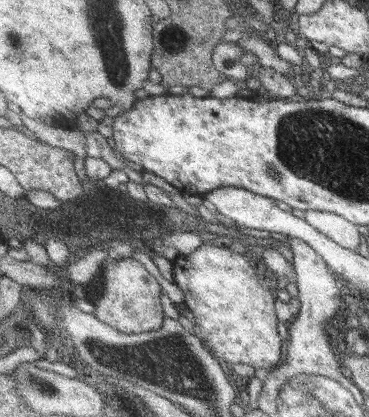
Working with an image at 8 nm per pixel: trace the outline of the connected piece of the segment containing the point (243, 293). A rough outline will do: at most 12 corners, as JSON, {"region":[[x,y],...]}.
{"region":[[205,242],[172,266],[218,360],[268,371],[282,354],[272,285]]}

